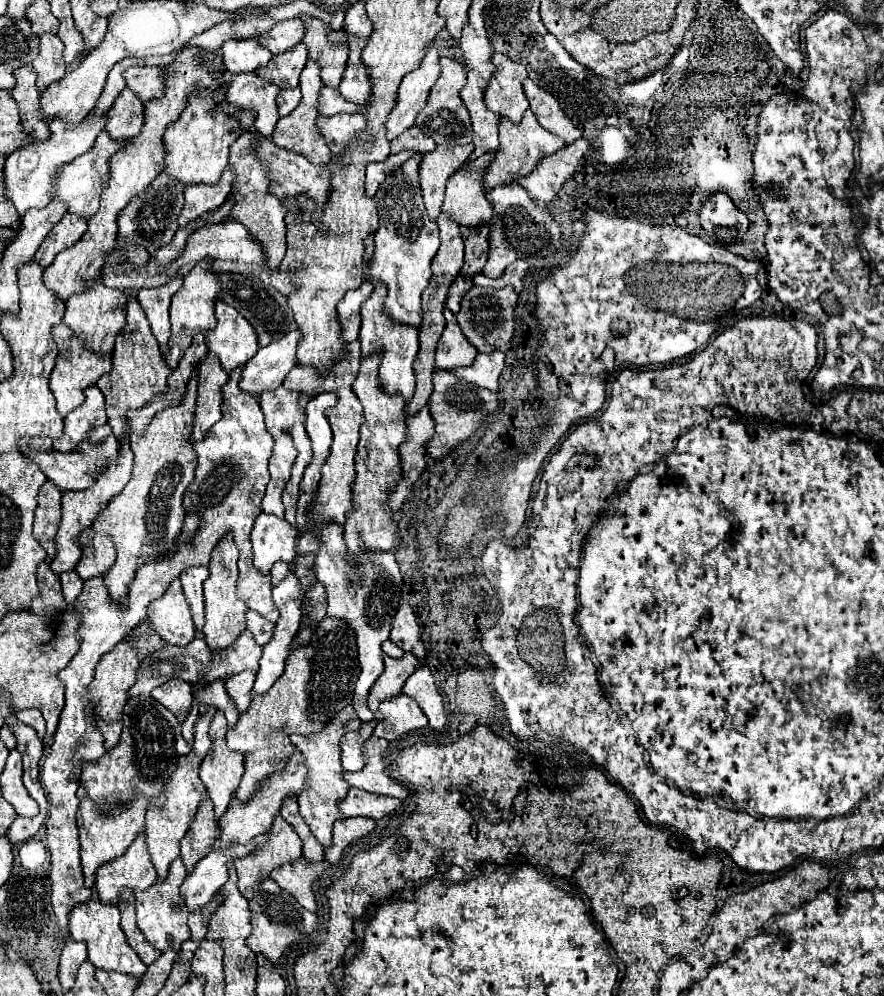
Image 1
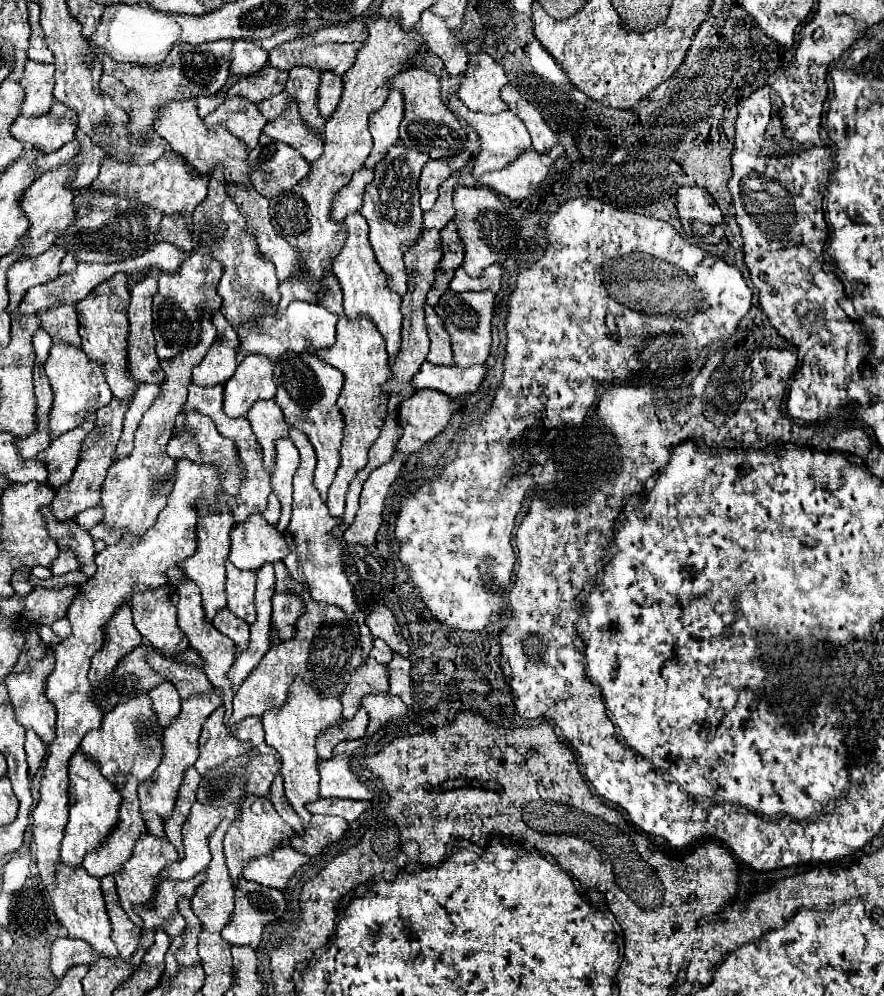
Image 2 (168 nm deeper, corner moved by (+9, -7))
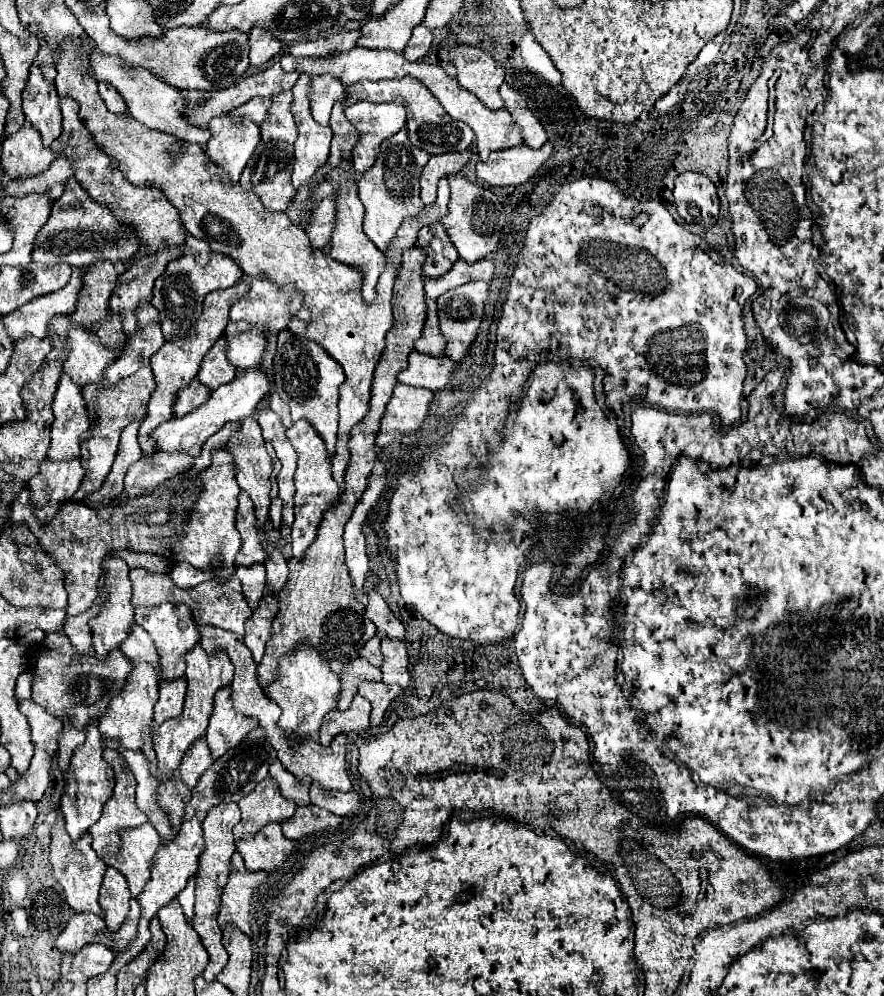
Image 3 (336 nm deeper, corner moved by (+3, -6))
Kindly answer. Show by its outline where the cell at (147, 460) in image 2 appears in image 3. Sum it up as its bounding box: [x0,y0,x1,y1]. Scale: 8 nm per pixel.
[138,281,246,459]

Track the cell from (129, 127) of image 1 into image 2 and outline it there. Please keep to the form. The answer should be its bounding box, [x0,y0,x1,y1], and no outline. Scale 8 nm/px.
[72,130,106,190]

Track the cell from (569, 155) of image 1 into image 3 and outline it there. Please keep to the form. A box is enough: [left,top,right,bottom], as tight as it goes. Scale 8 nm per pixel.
[476,143,554,187]

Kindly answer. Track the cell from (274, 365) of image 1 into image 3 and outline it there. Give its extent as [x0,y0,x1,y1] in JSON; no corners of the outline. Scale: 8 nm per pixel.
[152,367,270,455]

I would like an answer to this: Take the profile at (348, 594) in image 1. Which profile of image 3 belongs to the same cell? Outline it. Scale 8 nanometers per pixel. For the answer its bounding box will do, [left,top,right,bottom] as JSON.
[286,421,338,559]

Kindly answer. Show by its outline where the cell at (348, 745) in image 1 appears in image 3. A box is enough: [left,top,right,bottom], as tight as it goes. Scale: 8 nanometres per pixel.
[320,695,370,747]

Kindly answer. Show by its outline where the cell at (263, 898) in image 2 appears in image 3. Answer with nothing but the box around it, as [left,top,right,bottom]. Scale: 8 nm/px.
[218,851,268,937]

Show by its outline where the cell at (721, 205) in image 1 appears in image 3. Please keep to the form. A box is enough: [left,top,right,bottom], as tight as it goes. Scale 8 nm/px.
[674,173,718,229]

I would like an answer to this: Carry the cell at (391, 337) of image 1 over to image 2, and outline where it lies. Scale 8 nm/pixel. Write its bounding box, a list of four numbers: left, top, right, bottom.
[332,212,402,358]

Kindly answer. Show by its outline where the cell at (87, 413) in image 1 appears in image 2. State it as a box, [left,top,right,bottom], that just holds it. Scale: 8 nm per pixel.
[36,418,96,490]

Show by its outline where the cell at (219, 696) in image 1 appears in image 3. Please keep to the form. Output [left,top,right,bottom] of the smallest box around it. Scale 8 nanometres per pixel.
[120,625,160,673]

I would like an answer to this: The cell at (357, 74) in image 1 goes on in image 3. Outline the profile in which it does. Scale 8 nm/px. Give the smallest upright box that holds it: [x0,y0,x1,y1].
[310,75,344,125]

